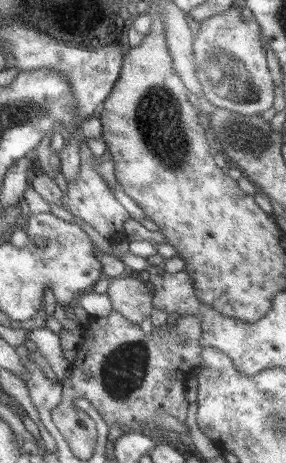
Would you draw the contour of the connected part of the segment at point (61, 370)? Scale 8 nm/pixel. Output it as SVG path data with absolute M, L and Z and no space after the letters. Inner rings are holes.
M35 328L27 332L27 339L34 341L40 353L46 357L50 367L62 382L71 374L71 363L64 358L59 333L54 333L50 328Z

